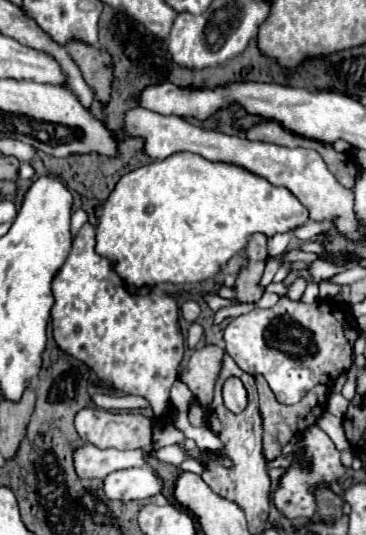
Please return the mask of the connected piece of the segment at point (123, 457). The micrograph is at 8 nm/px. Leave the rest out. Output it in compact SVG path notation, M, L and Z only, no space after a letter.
M83 442L81 446L75 448L73 460L79 478L105 478L115 470L145 464L143 450L125 450L125 452L115 448L101 450L97 446L91 446L89 442Z

